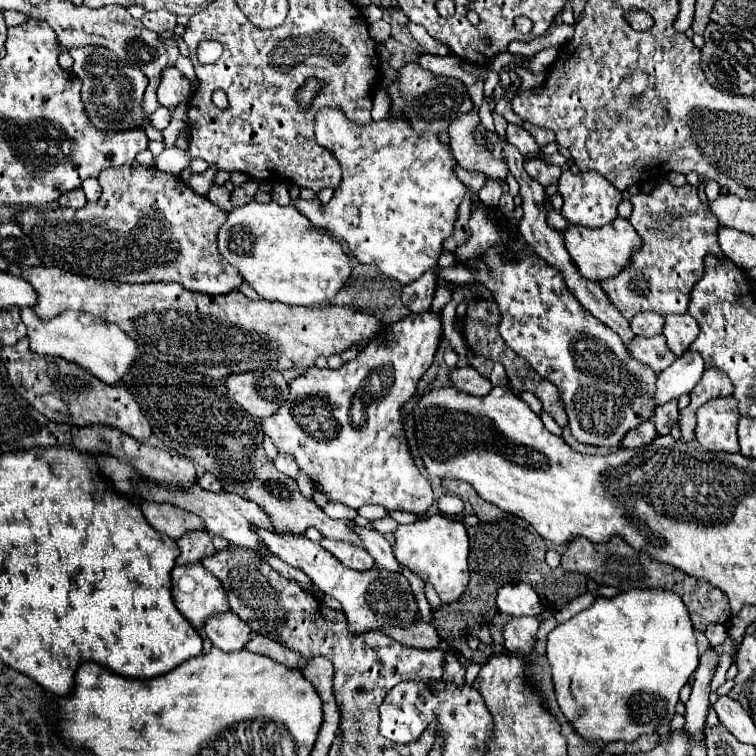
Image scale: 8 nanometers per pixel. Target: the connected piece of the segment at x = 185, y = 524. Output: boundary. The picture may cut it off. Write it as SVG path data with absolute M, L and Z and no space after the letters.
M142 500L140 510L144 512L144 516L152 528L156 528L158 532L162 532L174 540L178 540L190 532L196 532L196 530L206 532L206 526L202 526L198 516L184 512L184 510L176 508L174 504L158 504L158 502Z

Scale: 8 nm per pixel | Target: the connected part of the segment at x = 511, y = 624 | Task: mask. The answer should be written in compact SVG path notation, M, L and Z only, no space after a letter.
M526 616L526 618L510 618L504 626L504 648L518 654L530 654L532 646L536 642L538 632L538 618Z

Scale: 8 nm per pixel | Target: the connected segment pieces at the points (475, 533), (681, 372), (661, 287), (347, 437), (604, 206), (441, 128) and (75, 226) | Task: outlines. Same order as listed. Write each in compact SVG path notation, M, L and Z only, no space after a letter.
M498 520L490 524L480 522L468 528L468 538L470 538L470 556L468 556L470 584L466 588L466 594L462 594L462 598L458 598L458 602L454 604L444 604L442 608L432 610L432 616L430 616L430 624L438 630L440 640L452 644L456 650L460 650L468 658L472 654L466 644L466 638L470 636L472 628L492 624L494 598L500 586L514 584L514 582L526 582L534 590L538 590L540 602L548 610L558 610L566 602L586 592L588 578L584 574L562 570L562 568L552 570L544 562L544 554L546 554L544 540L538 534L532 534L518 524L512 524L508 520Z
M686 350L670 364L670 368L658 374L654 396L656 404L662 406L664 402L678 398L680 394L688 394L698 384L702 372L704 372L702 356L696 350Z
M662 182L650 194L638 192L630 196L630 204L632 216L628 220L642 238L642 248L630 256L630 266L626 266L622 274L600 282L602 290L606 290L610 302L614 302L626 320L650 308L670 308L668 302L688 306L692 286L704 274L704 258L708 254L720 260L726 258L718 246L718 234L714 234L722 224L712 210L702 204L698 188L690 184L676 188Z
M440 312L410 314L404 320L388 326L382 340L370 342L356 360L344 364L340 370L330 368L308 368L306 374L294 378L290 384L288 400L278 408L278 412L262 420L264 434L268 434L278 448L278 452L288 452L296 458L300 470L308 474L316 488L324 490L330 500L342 502L350 508L360 508L366 504L378 504L386 510L402 510L412 514L424 514L432 502L432 488L426 476L416 468L410 448L404 440L400 408L406 400L416 394L416 384L422 374L430 368L434 354L442 340L442 320Z
M564 170L558 180L558 189L562 194L564 206L562 216L580 226L604 226L612 222L618 214L616 208L622 202L622 192L616 190L606 178L602 178L596 172L584 172L584 174L572 174L570 170Z
M416 62L400 70L400 78L390 84L388 92L392 98L392 116L400 114L402 110L402 116L408 116L408 122L416 132L432 132L432 134L446 132L452 118L460 116L462 112L470 112L474 106L470 94L466 92L466 86L460 80L434 76Z
M126 164L102 170L98 182L102 186L100 200L80 210L58 206L56 210L34 212L34 208L28 208L14 214L14 222L18 222L24 234L34 242L34 250L44 266L58 266L78 276L130 284L178 282L188 290L204 294L228 294L240 288L242 276L222 258L216 244L218 230L222 222L226 222L226 212L216 208L206 196L194 194L182 178L140 164Z

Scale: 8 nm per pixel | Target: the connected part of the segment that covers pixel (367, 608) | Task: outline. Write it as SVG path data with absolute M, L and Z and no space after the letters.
M258 530L264 544L280 560L290 566L300 568L308 578L326 594L336 598L342 604L342 610L348 620L348 628L354 634L366 634L370 630L380 630L382 626L414 626L418 620L418 604L412 594L410 582L400 572L388 572L382 568L370 568L366 572L356 572L340 564L332 554L328 554L318 542L308 540L306 536L292 534L274 534L268 530Z

